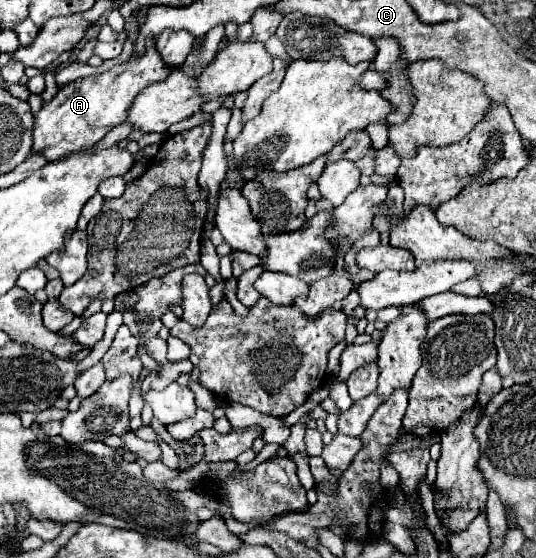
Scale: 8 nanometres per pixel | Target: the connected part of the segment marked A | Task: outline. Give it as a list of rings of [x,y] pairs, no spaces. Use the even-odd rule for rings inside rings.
[[[154,40],[146,42],[144,54],[132,54],[130,60],[112,66],[106,72],[78,78],[66,86],[62,86],[56,98],[42,106],[42,110],[34,116],[34,154],[42,154],[48,162],[74,154],[76,150],[92,148],[100,142],[114,126],[126,120],[126,112],[134,98],[150,84],[162,82],[174,66],[168,66],[160,52],[156,50]]]

